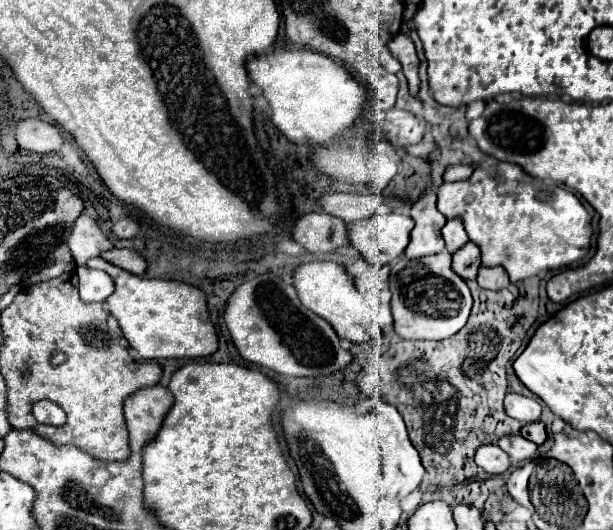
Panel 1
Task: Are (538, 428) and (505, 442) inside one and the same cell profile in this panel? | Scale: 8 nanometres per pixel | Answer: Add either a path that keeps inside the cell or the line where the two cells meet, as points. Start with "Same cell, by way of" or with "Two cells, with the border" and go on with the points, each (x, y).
Two cells, with the border (520, 434), (522, 435), (522, 437), (528, 439), (528, 441), (533, 441), (534, 443), (536, 443), (536, 445), (539, 446)

